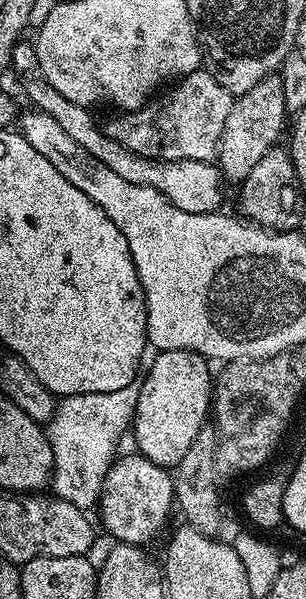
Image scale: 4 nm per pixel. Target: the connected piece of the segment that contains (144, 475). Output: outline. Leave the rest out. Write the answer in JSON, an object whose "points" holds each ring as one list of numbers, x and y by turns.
{"points":[[130,451,122,452,110,465,107,475,101,484,101,525,114,538,114,542,122,545,148,546,148,541,169,521,169,512,174,512,175,498,173,496,173,474,166,466,151,463,141,453]]}

